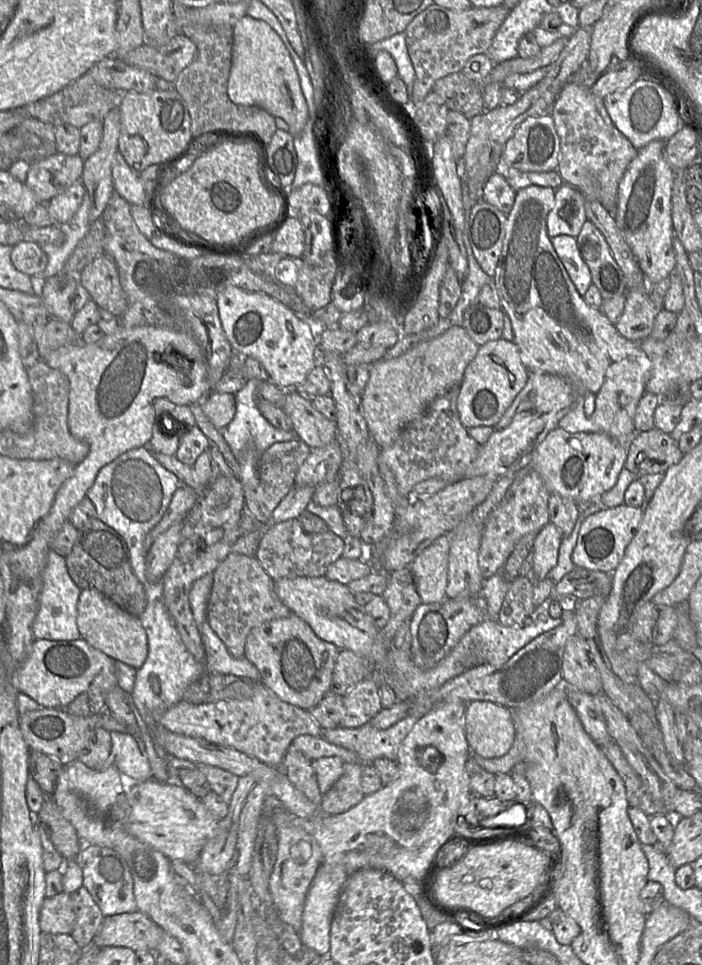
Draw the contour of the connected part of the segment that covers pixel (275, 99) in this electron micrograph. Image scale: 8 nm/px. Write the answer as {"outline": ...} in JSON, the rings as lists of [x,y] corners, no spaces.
{"outline":[[[243,16],[233,26],[230,75],[227,82],[229,99],[238,105],[256,106],[274,117],[284,119],[291,135],[299,135],[308,120],[295,64],[280,36],[263,20]]]}

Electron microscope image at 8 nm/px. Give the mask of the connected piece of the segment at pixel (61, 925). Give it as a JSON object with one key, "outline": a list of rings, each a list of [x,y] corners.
{"outline":[[[61,892],[44,899],[39,912],[41,933],[70,935],[75,920],[70,894]]]}

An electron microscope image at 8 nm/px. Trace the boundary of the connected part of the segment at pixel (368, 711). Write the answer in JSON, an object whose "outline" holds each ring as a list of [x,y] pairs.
{"outline":[[[366,678],[354,685],[343,697],[344,716],[341,727],[357,728],[369,723],[382,709],[379,685]]]}

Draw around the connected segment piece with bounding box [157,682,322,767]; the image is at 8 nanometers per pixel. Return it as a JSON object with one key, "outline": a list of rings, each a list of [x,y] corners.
{"outline":[[[260,682],[248,699],[220,700],[194,705],[179,701],[159,713],[157,724],[165,729],[209,743],[234,748],[271,767],[281,767],[292,741],[301,735],[322,737],[322,728],[309,711],[282,701]]]}

